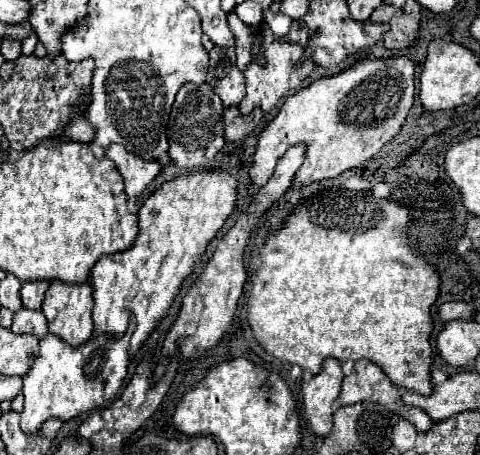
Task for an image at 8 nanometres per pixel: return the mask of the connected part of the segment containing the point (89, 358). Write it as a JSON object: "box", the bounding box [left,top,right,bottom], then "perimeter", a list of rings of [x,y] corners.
{"box":[20,320,132,432],"perimeter":[[[132,320],[124,336],[108,338],[108,334],[92,336],[82,346],[70,346],[56,334],[44,334],[40,338],[40,354],[34,358],[30,370],[24,378],[24,410],[20,428],[24,432],[34,432],[48,418],[56,416],[60,420],[70,420],[82,412],[92,412],[108,406],[112,396],[120,392],[122,380],[128,370],[128,348],[132,336]]]}

